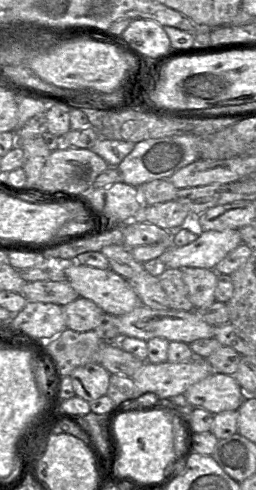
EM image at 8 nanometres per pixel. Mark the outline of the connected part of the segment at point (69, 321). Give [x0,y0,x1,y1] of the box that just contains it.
[62,296,104,332]

